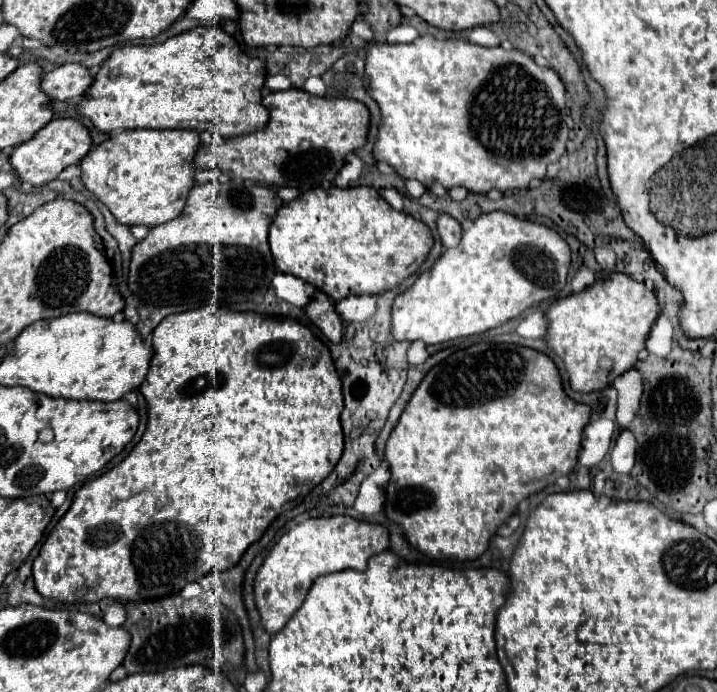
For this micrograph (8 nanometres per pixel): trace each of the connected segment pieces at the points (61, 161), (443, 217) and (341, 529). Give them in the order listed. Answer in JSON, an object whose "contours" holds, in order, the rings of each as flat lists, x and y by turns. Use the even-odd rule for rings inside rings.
{"contours":[[[53,119,41,131,37,131,29,141,15,147,11,157,9,157,9,163,15,169,15,173,19,175,21,183,41,187,41,185,47,185,53,179,57,179,57,175,65,167,77,165,87,155,89,147,91,147,91,135,79,121,75,121,75,119]],[[439,213,437,219,437,231,439,231,439,239,443,243,443,247,455,247,461,239,461,225,447,213]],[[347,515,309,519,285,533,279,543,269,551,267,559,259,567,253,583,255,605,261,617,261,625,269,635,279,633,291,615,301,607,309,587,319,575,329,575,343,569,367,567,369,557,387,549,389,535,381,525,363,523]]]}

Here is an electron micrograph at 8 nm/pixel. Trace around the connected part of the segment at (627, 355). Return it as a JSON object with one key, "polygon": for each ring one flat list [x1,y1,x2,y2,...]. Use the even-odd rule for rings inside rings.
{"polygon":[[611,273,609,277,597,279,591,287,583,289,581,293,567,295,563,299,557,299,549,305,545,311,545,317,549,321,547,325,547,347,551,353,561,357,565,371,569,375,569,383,573,391,601,391,611,381,625,371,633,367,637,361,637,353,645,347,645,337,651,329,651,325,657,319,657,299,653,293,645,289,643,283,637,283,625,273]]}

